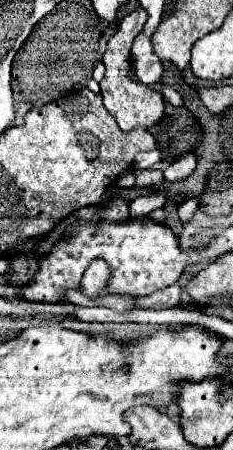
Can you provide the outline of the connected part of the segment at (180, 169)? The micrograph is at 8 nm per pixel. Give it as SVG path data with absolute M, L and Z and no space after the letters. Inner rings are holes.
M189 153L189 155L185 155L185 157L177 159L177 161L173 161L165 169L165 181L169 181L169 183L183 181L185 177L189 177L189 173L195 169L195 165L197 165L197 159L195 159L193 153Z

